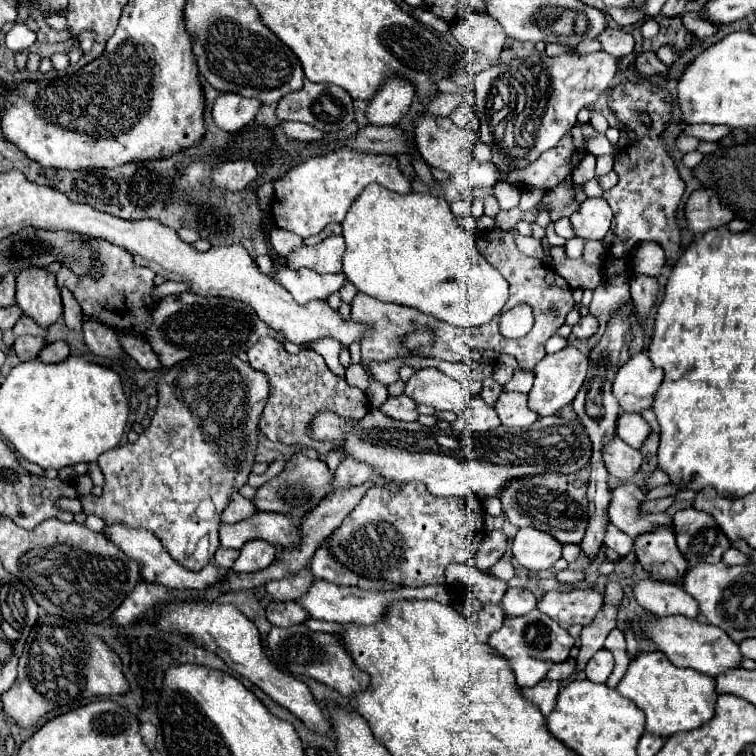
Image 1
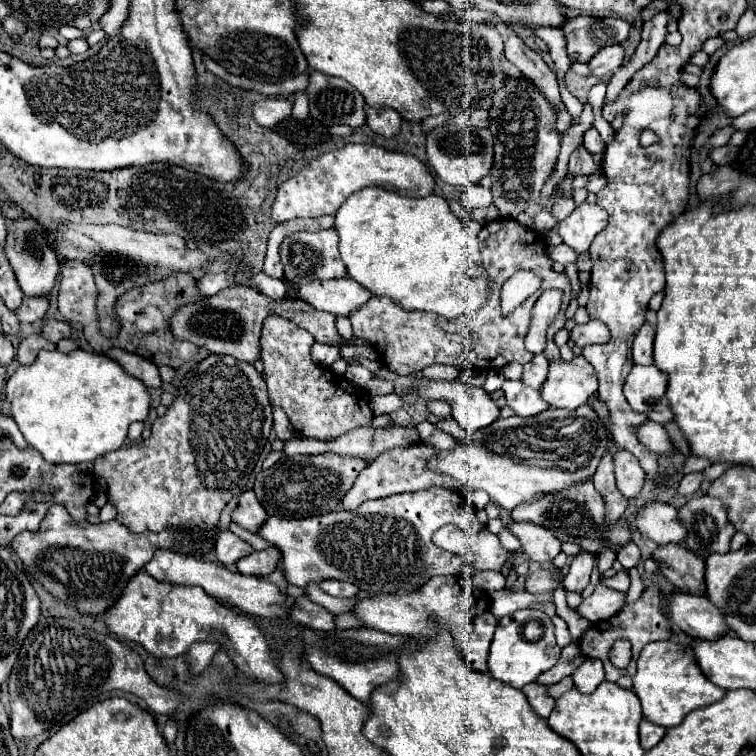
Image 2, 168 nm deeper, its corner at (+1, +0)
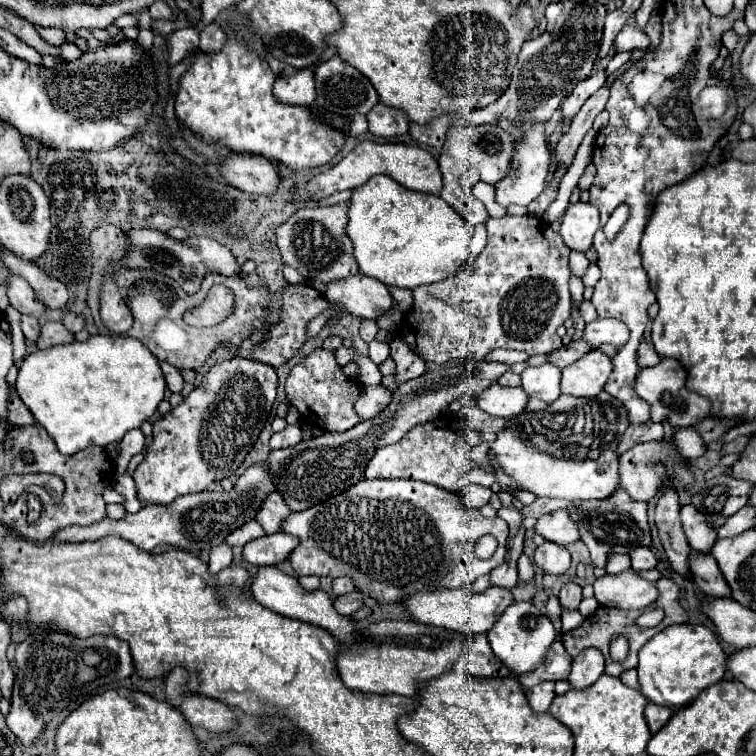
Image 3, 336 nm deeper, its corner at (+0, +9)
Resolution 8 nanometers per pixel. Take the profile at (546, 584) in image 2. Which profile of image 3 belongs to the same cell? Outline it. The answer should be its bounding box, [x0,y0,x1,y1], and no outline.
[534,541,570,577]

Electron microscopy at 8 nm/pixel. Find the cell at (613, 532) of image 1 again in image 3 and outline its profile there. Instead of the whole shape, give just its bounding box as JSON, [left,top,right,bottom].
[630,547,656,569]

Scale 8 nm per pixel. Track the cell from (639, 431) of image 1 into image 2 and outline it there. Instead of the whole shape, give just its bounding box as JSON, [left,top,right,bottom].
[637,422,675,454]

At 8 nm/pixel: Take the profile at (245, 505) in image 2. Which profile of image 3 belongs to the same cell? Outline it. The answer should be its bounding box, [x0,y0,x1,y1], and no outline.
[256,493,290,535]

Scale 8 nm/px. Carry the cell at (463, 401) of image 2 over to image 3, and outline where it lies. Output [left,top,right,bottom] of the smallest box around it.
[476,383,528,417]

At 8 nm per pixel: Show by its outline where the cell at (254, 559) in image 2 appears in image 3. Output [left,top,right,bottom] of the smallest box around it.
[244,533,298,567]

